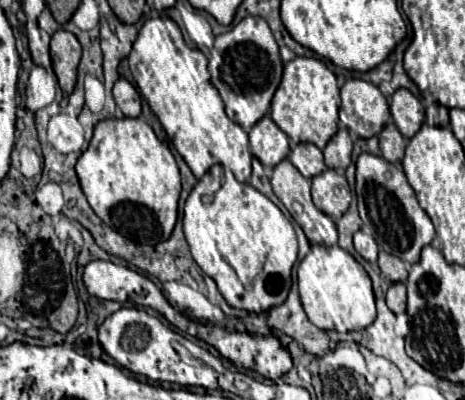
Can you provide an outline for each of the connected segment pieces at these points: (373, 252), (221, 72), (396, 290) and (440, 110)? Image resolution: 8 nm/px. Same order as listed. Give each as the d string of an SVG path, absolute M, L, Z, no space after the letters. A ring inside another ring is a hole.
M362 230L360 232L356 232L356 236L354 236L354 248L356 248L356 252L366 260L366 262L376 262L376 258L378 258L378 244L372 240L372 236L368 236L368 234L364 234Z
M246 16L230 32L216 36L214 58L208 62L208 70L212 78L210 82L220 92L228 118L248 132L260 118L268 114L272 96L282 80L284 70L284 62L266 20L260 16Z
M392 284L386 292L386 304L394 314L406 312L406 286L404 284Z
M430 104L426 108L426 122L430 126L448 126L448 110L440 104Z

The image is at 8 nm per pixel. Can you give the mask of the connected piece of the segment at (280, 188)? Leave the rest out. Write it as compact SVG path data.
M282 160L276 168L274 168L274 174L272 174L272 188L274 188L274 194L282 200L282 204L286 206L286 210L292 214L292 218L302 226L306 238L310 240L310 244L320 244L320 246L334 246L338 242L338 232L336 232L336 224L330 216L326 216L324 212L320 212L312 198L310 198L310 182L288 162L288 160Z

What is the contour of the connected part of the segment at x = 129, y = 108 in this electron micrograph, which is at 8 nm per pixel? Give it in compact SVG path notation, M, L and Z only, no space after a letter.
M120 78L114 84L114 100L116 100L116 104L118 104L118 108L122 110L124 116L128 116L128 118L138 118L140 116L142 98L128 80Z

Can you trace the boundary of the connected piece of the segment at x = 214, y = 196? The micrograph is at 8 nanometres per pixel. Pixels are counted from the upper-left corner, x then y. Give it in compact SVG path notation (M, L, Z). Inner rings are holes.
M220 164L212 166L192 188L184 206L184 234L194 262L216 282L220 294L230 306L260 314L280 306L288 298L292 286L292 268L298 260L298 240L294 226L272 200L268 200L250 184L240 184L228 168L222 168Z

